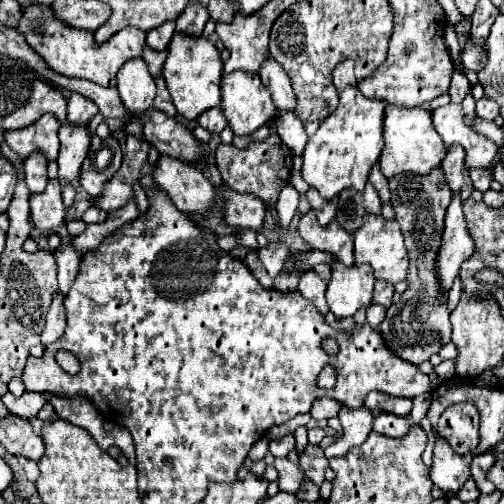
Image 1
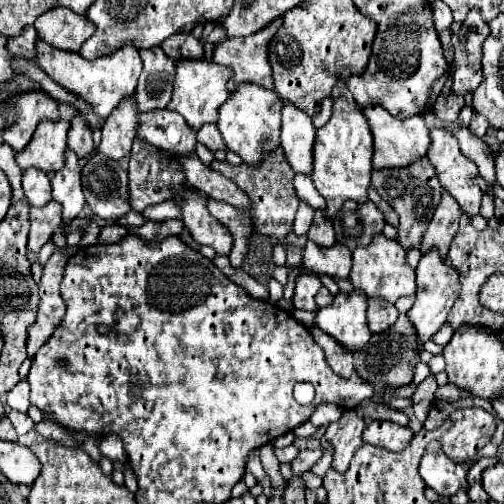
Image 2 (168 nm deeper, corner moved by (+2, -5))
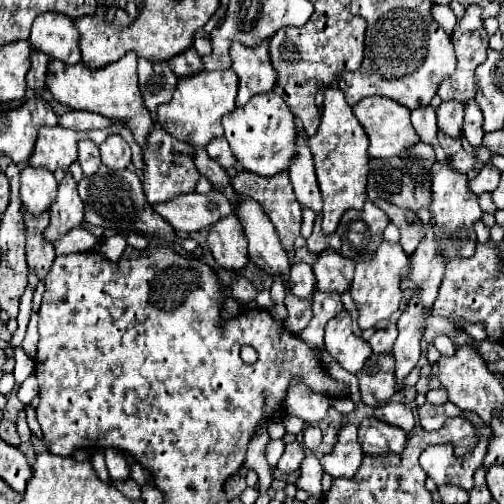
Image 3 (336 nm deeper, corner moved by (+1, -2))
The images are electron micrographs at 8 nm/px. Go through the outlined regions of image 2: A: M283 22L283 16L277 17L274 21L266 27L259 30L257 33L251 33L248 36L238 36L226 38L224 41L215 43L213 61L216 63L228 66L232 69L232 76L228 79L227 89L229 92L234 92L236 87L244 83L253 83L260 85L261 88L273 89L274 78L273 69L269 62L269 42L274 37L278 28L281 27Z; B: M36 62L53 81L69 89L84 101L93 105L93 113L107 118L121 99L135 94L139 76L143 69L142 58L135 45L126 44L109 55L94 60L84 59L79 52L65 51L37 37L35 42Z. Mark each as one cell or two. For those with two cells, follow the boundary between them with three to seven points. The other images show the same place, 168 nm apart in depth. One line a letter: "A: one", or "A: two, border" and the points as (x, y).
A: one
B: one

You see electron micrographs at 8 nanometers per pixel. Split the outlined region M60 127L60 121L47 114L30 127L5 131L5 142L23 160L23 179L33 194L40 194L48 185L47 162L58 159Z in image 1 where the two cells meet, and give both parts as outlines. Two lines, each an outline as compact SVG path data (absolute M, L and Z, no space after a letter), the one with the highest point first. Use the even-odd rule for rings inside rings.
M43 115L34 124L30 124L30 127L18 131L5 131L5 142L22 160L34 152L40 152L48 161L57 160L60 127L60 121L53 115Z
M34 152L23 160L23 179L33 194L40 194L48 185L47 162L49 161L40 152Z

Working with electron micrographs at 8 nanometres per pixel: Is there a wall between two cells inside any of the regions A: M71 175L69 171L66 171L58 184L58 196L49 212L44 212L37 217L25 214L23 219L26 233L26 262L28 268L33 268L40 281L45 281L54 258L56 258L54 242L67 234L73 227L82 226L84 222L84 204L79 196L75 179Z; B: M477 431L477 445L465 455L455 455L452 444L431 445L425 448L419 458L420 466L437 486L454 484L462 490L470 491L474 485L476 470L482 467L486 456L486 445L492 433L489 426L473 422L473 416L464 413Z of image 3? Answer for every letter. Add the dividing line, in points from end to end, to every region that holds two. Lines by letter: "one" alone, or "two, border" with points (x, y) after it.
A: two, border (49, 212), (49, 222), (43, 230), (42, 236), (47, 241), (53, 243)
B: one

